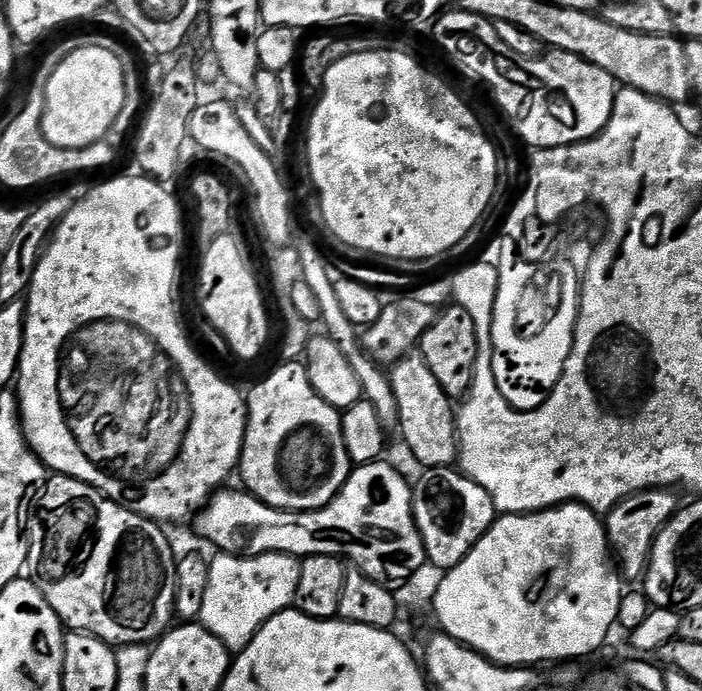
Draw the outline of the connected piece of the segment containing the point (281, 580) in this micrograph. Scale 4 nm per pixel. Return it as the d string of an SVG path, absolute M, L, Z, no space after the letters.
M271 552L270 554L262 554L261 556L230 556L227 554L216 554L216 557L211 557L210 563L208 565L208 569L210 570L210 586L206 586L206 598L202 601L202 614L199 618L199 623L203 624L206 630L210 630L210 634L214 634L214 638L218 638L221 642L223 642L229 650L229 653L238 654L243 648L252 641L253 638L258 634L258 630L262 630L262 626L265 622L269 620L274 614L278 614L279 612L289 611L296 603L296 591L298 590L298 578L300 577L300 565L301 561L297 559L295 556L287 556L286 554L282 554L281 552Z

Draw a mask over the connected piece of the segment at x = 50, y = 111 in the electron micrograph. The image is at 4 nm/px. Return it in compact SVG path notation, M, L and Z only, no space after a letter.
M90 46L82 50L74 50L70 58L62 62L54 70L54 74L44 84L44 117L42 118L42 130L44 137L54 146L59 148L85 148L91 144L105 139L108 131L123 117L122 102L126 98L126 86L122 78L122 65L118 58L110 54L110 50Z

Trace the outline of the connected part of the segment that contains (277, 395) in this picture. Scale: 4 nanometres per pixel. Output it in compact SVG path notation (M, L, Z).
M303 363L284 364L260 380L246 396L248 425L238 465L243 487L287 512L325 508L342 490L353 470L342 438L341 409L318 398Z

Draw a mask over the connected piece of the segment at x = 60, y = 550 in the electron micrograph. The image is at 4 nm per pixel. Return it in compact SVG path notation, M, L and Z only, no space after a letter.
M53 475L38 497L30 520L27 575L42 590L65 629L89 632L107 644L151 645L169 631L176 611L176 562L172 544L155 520L147 520L103 496L86 482Z

